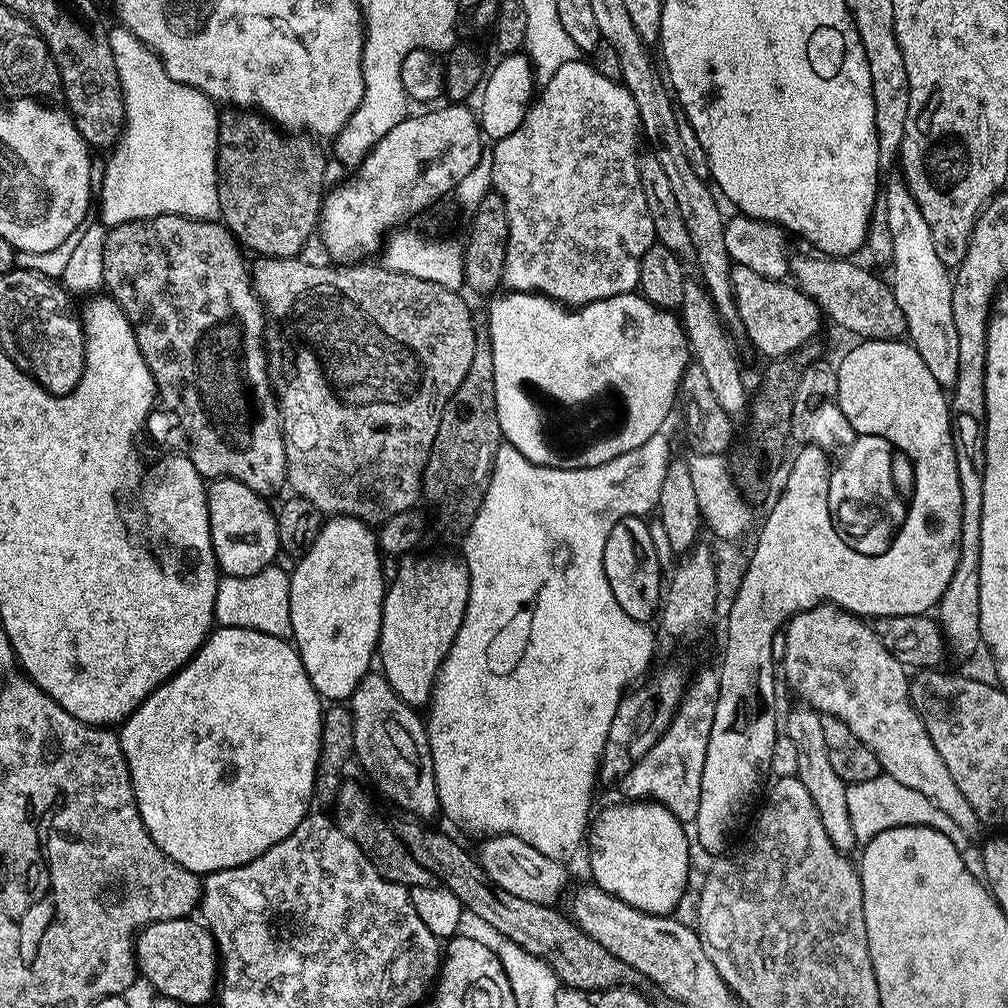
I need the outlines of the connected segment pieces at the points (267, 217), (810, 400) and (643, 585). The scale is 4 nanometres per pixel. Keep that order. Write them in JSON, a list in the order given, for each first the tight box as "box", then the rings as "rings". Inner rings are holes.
[{"box":[217,110,326,260],"rings":[[[224,110],[219,113],[219,124],[217,126],[217,202],[219,204],[219,219],[228,227],[233,236],[240,241],[241,245],[249,253],[257,252],[255,255],[260,258],[275,258],[277,260],[291,260],[299,257],[300,252],[304,248],[304,243],[308,239],[313,239],[314,233],[318,228],[320,218],[320,205],[322,197],[326,192],[326,181],[324,179],[324,166],[326,157],[320,153],[320,148],[316,144],[317,141],[308,134],[289,134],[287,131],[281,130],[271,120],[263,115],[257,114],[252,110]]]},{"box":[791,358,857,450],"rings":[[[824,358],[806,366],[805,372],[798,380],[798,386],[792,398],[793,416],[791,439],[800,446],[815,446],[825,450],[843,449],[857,439],[857,434],[850,422],[842,414],[838,402],[838,378],[836,369]]]},{"box":[604,516,662,621],"rings":[[[627,516],[613,526],[606,538],[604,569],[606,582],[618,598],[618,606],[635,620],[651,621],[662,604],[662,580],[660,584],[660,556],[656,553],[656,540],[648,529],[647,519]]]}]

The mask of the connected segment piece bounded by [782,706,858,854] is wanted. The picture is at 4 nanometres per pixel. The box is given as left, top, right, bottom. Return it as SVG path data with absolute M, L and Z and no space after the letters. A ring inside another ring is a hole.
M799 706L788 716L788 721L783 721L783 731L794 742L798 749L798 770L796 776L810 790L810 798L814 798L814 806L818 810L818 818L822 818L822 827L826 834L830 834L830 842L838 851L845 854L851 853L851 848L858 844L854 834L854 826L850 823L850 810L846 810L846 790L848 785L838 774L834 774L834 766L830 766L830 754L826 754L826 734L822 734L824 716L815 708Z

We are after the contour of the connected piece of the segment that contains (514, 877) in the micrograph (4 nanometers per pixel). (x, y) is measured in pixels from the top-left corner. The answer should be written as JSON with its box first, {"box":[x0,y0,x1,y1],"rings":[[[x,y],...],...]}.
{"box":[478,836,568,906],"rings":[[[493,836],[478,851],[480,868],[506,894],[514,894],[517,898],[526,898],[526,902],[538,902],[549,906],[555,905],[556,899],[564,892],[568,884],[568,872],[561,861],[550,858],[534,846],[522,842],[517,836]]]}

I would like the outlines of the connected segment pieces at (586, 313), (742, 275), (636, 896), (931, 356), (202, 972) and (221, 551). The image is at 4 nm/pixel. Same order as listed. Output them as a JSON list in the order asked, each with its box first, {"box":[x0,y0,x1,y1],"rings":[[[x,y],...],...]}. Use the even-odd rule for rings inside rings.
[{"box":[486,290,690,468],"rings":[[[508,290],[508,291],[505,291],[505,292],[504,292],[504,293],[503,293],[503,294],[504,294],[504,295],[505,295],[505,296],[500,296],[500,295],[497,295],[497,296],[496,296],[496,297],[495,297],[495,299],[496,299],[496,298],[497,298],[497,300],[496,300],[496,301],[494,301],[494,302],[493,302],[493,304],[492,304],[492,305],[490,305],[490,306],[489,306],[489,308],[488,308],[488,312],[487,312],[487,311],[486,311],[486,319],[487,319],[487,322],[488,322],[488,329],[489,329],[489,330],[490,330],[490,342],[491,342],[491,343],[492,343],[492,353],[493,353],[493,354],[494,354],[494,390],[495,390],[495,391],[496,391],[496,413],[497,413],[497,414],[498,414],[498,422],[499,422],[499,423],[500,423],[500,435],[501,435],[501,437],[503,437],[503,439],[504,439],[504,440],[505,440],[505,441],[507,441],[507,443],[509,443],[509,444],[511,444],[511,445],[512,445],[512,448],[513,448],[513,449],[514,449],[514,450],[518,450],[518,454],[522,454],[522,455],[523,455],[523,456],[525,456],[525,457],[526,457],[526,459],[527,459],[527,460],[529,460],[529,461],[530,461],[530,462],[534,462],[534,463],[535,463],[535,464],[537,464],[537,465],[538,465],[538,466],[546,466],[546,467],[547,467],[547,468],[589,468],[589,467],[590,467],[590,466],[602,466],[602,462],[610,462],[610,461],[611,461],[611,460],[613,460],[613,459],[614,459],[614,458],[618,458],[618,457],[619,457],[619,456],[621,456],[621,455],[622,455],[622,454],[626,454],[626,453],[627,453],[627,452],[629,452],[629,451],[630,451],[630,450],[638,450],[638,446],[642,446],[642,442],[646,442],[646,438],[654,438],[654,437],[655,437],[655,436],[658,436],[658,435],[661,435],[661,432],[662,432],[662,429],[663,429],[663,428],[660,428],[660,427],[662,427],[662,426],[663,426],[663,424],[664,424],[664,423],[666,423],[666,422],[667,422],[667,420],[668,420],[668,415],[670,415],[670,414],[671,414],[671,412],[672,412],[672,408],[673,408],[673,412],[674,412],[674,405],[675,405],[675,404],[676,404],[676,403],[677,403],[677,400],[678,400],[678,393],[679,393],[679,391],[680,391],[680,379],[681,379],[681,378],[682,378],[682,377],[683,377],[683,376],[684,376],[684,372],[685,372],[685,370],[686,370],[686,369],[687,369],[687,368],[688,368],[688,365],[689,365],[689,363],[690,363],[690,353],[689,353],[689,351],[688,351],[688,339],[687,339],[687,338],[685,338],[685,337],[684,337],[684,325],[683,325],[683,323],[682,323],[682,321],[681,321],[681,319],[680,319],[680,317],[679,317],[679,315],[677,315],[677,313],[676,313],[676,312],[675,312],[675,311],[672,311],[672,310],[669,310],[669,309],[667,309],[667,308],[660,308],[660,307],[658,307],[658,306],[657,306],[657,304],[652,304],[652,303],[651,303],[651,302],[650,302],[650,301],[648,301],[648,300],[647,300],[647,298],[646,298],[646,297],[645,297],[645,296],[641,296],[641,295],[639,295],[639,294],[637,294],[637,293],[636,293],[636,292],[635,292],[635,291],[630,291],[630,292],[623,292],[623,293],[622,293],[622,294],[618,294],[618,295],[617,295],[617,296],[611,296],[611,297],[610,297],[610,298],[606,298],[606,299],[605,299],[605,300],[599,300],[599,301],[598,301],[598,302],[590,302],[590,303],[589,303],[589,304],[581,304],[581,305],[579,305],[579,306],[565,306],[565,305],[563,305],[563,304],[560,304],[560,303],[559,303],[559,302],[557,302],[557,300],[552,300],[552,299],[551,299],[551,298],[549,298],[549,296],[541,296],[541,295],[540,295],[540,293],[538,293],[538,292],[513,292],[513,291],[511,291],[511,290]]]},{"box":[732,264,822,358],"rings":[[[732,264],[733,296],[741,318],[743,335],[765,358],[775,358],[798,350],[816,336],[822,313],[815,300],[800,291],[795,283],[784,280],[767,280],[746,266]]]},{"box":[586,800,690,916],"rings":[[[632,800],[631,802],[624,802],[628,804],[612,804],[609,806],[609,808],[604,808],[601,810],[600,813],[597,811],[594,816],[594,823],[589,827],[587,833],[586,833],[586,852],[588,848],[588,868],[590,871],[592,871],[592,876],[590,876],[591,883],[595,884],[596,887],[601,888],[602,891],[604,891],[606,894],[610,894],[614,898],[618,898],[622,902],[626,902],[630,906],[634,906],[638,910],[642,910],[646,914],[650,914],[651,916],[666,916],[672,913],[675,913],[675,908],[679,906],[680,899],[684,896],[684,891],[688,888],[688,840],[690,844],[690,836],[688,833],[688,836],[686,833],[684,833],[685,825],[675,816],[670,809],[666,807],[665,804],[657,804],[654,800]]]},{"box":[882,174,958,390],"rings":[[[892,174],[888,177],[882,188],[882,199],[886,204],[886,221],[890,225],[893,243],[890,287],[898,306],[902,306],[902,314],[906,318],[907,339],[916,347],[918,354],[922,354],[922,362],[926,362],[930,374],[934,374],[934,382],[938,382],[941,388],[948,390],[958,378],[958,330],[954,330],[952,276],[949,268],[942,262],[942,258],[938,258],[934,250],[934,237],[930,235],[930,226],[926,226],[926,218],[922,218],[922,210],[918,210],[918,202],[914,202],[914,194],[910,194],[903,175]]]},{"box":[134,919,218,1006],"rings":[[[195,919],[159,920],[148,924],[136,933],[134,941],[136,949],[136,966],[141,977],[144,976],[157,989],[159,995],[176,1000],[181,1006],[188,1004],[204,1004],[215,997],[218,992],[218,953],[216,940],[207,928],[201,926]]]},{"box":[207,480,281,576],"rings":[[[213,480],[207,485],[208,489],[208,517],[210,518],[210,538],[212,549],[216,555],[217,569],[224,576],[253,576],[263,568],[273,567],[275,556],[281,555],[276,529],[276,517],[273,509],[268,509],[268,504],[263,495],[250,486],[237,480]]]}]

